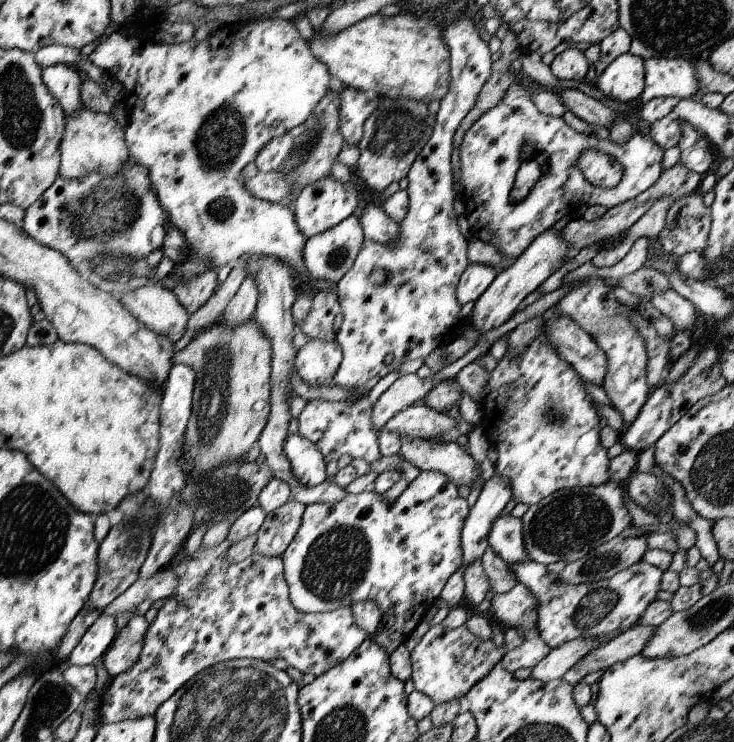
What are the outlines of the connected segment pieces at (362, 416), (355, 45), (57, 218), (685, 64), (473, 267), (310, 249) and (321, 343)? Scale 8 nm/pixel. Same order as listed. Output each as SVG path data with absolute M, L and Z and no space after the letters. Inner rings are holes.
M368 397L362 400L341 400L330 402L326 400L310 400L297 418L299 435L310 440L326 462L338 460L344 454L352 458L366 460L368 464L381 457L378 444L378 432L372 424L373 406Z
M378 13L332 36L322 36L317 30L309 41L309 46L312 54L326 64L329 74L338 78L344 88L374 90L381 97L394 97L396 100L405 98L410 104L413 100L420 100L428 105L432 100L441 101L450 92L450 52L441 27L432 17L412 16L412 13L384 16Z
M130 158L129 165L113 177L102 176L100 172L88 174L82 180L64 180L59 176L40 199L24 210L22 230L32 240L62 252L73 263L82 260L92 262L94 258L106 256L122 256L145 263L150 252L162 248L166 238L166 228L170 224L168 218L169 213L160 204L148 169Z
M646 58L644 60L645 89L636 107L641 107L653 98L699 98L700 86L694 63L684 58Z
M469 263L457 286L457 299L462 306L475 302L496 278L497 270L492 266Z
M349 216L342 222L329 228L322 234L317 234L305 241L304 245L304 266L316 280L326 280L336 284L354 266L356 256L365 242L362 226L356 216Z
M308 340L296 354L295 370L301 379L313 386L327 386L342 364L343 352L334 340Z

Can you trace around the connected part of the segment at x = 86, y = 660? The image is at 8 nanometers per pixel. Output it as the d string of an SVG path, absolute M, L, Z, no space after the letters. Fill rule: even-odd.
M102 613L94 624L91 624L72 650L66 665L92 665L102 657L116 637L116 620L114 615Z

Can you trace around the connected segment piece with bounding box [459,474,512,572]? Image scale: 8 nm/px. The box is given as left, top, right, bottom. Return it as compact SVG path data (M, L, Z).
M494 474L483 484L483 488L472 508L469 508L462 527L462 564L459 570L464 571L468 564L482 558L488 546L488 534L494 526L494 520L504 512L504 506L512 500L510 480Z

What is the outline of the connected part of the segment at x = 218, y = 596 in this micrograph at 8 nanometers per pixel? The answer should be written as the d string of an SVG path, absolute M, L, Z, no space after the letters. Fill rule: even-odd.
M225 539L214 549L200 545L190 556L186 556L183 549L172 559L171 570L178 576L178 586L164 606L158 609L156 619L150 624L138 662L128 672L122 672L108 681L100 698L98 714L101 725L154 715L188 680L228 660L247 661L252 658L253 662L262 660L269 663L282 658L287 666L317 677L344 662L367 639L368 634L354 622L351 606L316 614L298 612L289 599L282 556L270 558L252 553L244 561L230 564L226 560L228 549L228 540Z

